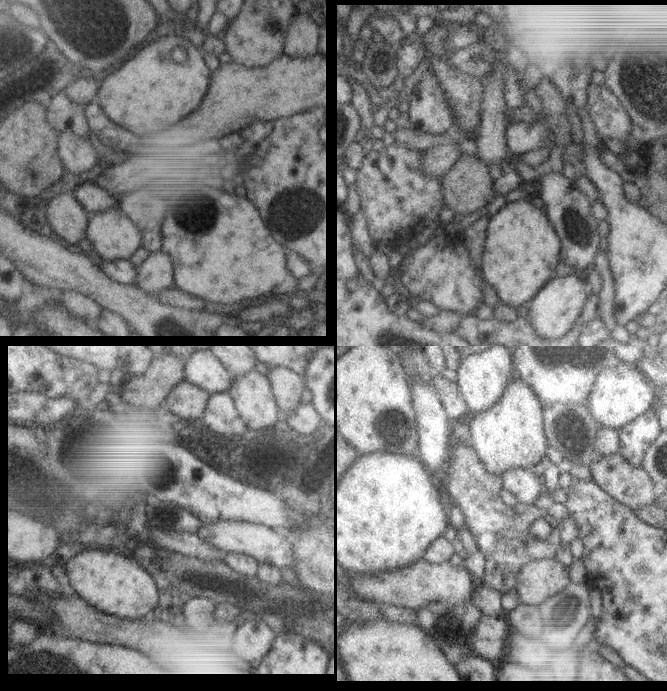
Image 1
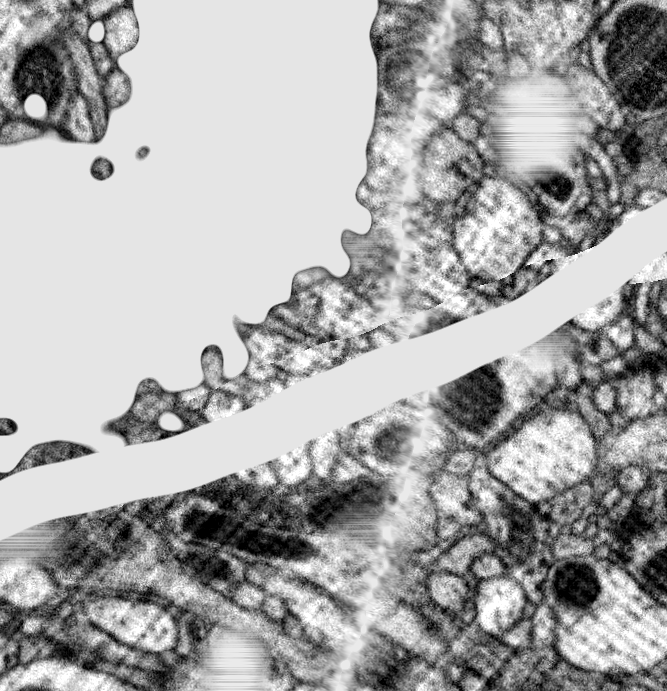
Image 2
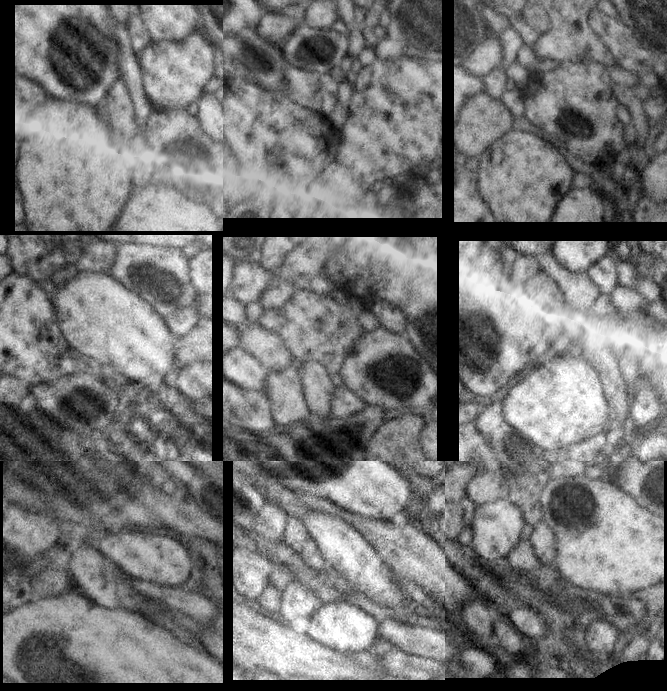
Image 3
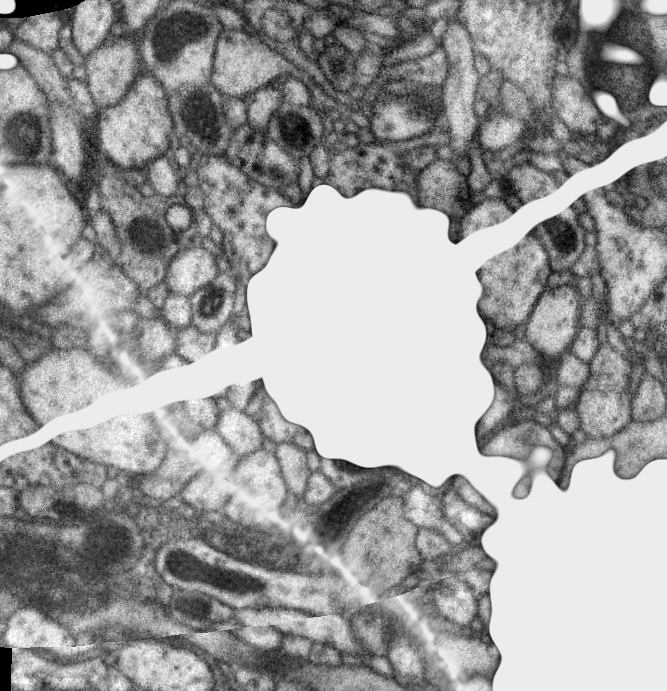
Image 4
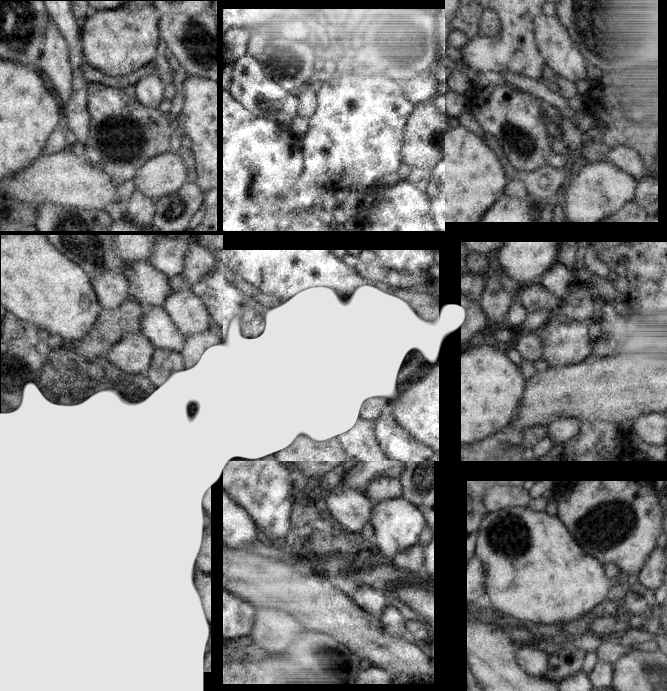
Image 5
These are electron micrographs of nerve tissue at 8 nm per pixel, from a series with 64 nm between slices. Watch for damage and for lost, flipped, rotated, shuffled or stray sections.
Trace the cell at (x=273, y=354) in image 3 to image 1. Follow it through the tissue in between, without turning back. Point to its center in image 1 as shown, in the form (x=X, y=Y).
(x=232, y=350)

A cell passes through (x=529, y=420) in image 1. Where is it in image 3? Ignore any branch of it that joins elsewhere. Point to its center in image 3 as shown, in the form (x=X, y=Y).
(x=174, y=73)

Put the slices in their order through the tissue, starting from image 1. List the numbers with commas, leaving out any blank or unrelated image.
1, 4, 5, 2, 3

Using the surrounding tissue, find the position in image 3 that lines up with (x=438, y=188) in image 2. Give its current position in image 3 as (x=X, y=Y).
(x=465, y=143)

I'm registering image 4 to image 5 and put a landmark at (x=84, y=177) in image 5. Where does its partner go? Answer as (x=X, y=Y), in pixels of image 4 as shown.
(x=118, y=280)

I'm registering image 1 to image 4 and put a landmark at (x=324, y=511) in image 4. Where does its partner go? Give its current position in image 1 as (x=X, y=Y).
(x=319, y=445)

